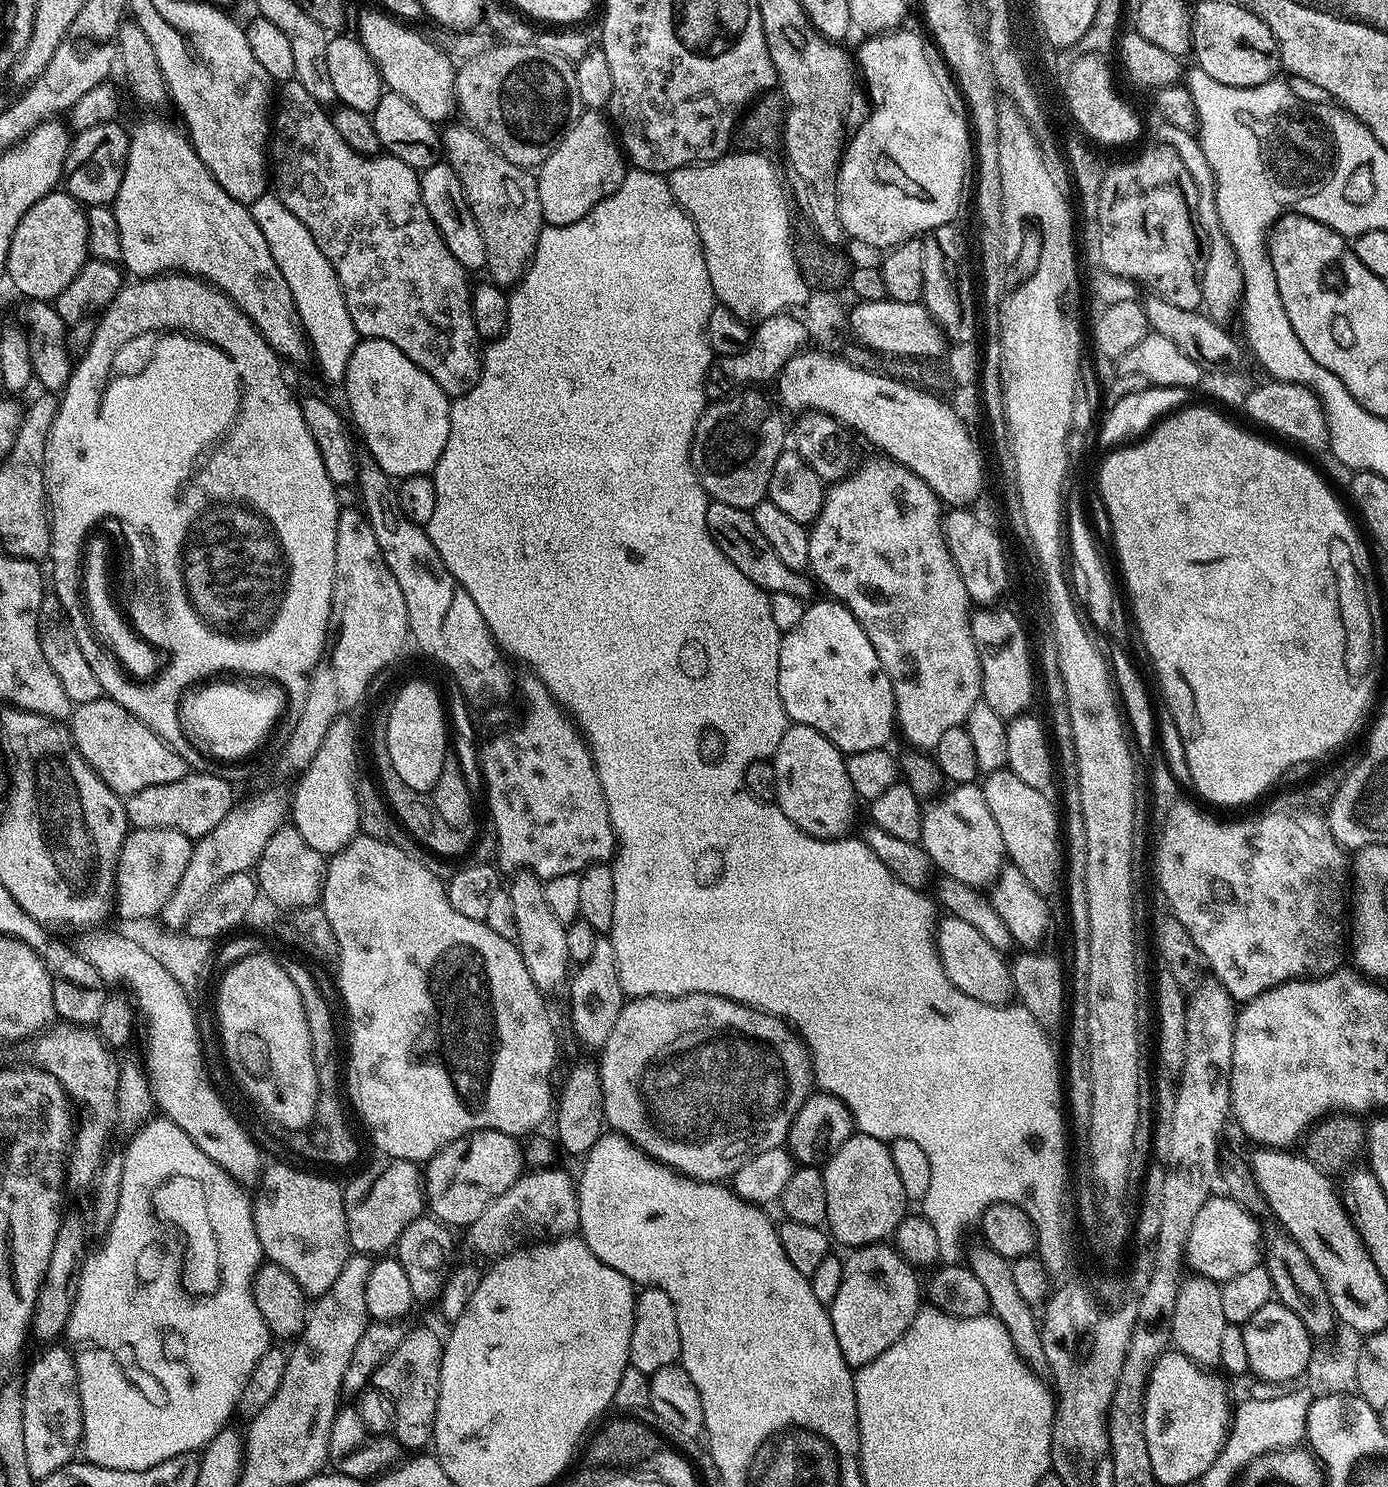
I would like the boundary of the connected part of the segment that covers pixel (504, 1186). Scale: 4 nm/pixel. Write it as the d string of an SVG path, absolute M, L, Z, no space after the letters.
M481 1128L450 1142L426 1164L426 1204L431 1215L445 1226L470 1226L526 1171L521 1141L498 1130Z

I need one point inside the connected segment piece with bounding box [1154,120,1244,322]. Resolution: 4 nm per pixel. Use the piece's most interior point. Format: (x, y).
(1221, 283)

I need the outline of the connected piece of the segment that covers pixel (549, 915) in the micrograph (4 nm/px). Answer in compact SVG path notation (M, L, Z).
M520 870L511 877L512 884L507 885L510 902L514 902L514 919L518 925L515 945L520 949L526 962L526 970L530 970L530 978L540 987L541 992L551 994L563 980L570 967L568 951L566 950L565 921L556 917L548 896L544 893L545 881L527 870Z

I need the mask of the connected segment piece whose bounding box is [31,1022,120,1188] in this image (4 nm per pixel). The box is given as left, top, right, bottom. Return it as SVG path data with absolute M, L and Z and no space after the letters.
M53 1023L32 1042L31 1063L43 1072L50 1073L61 1084L64 1093L74 1105L78 1123L75 1125L70 1151L66 1157L66 1176L68 1172L70 1187L86 1188L93 1183L96 1173L106 1159L104 1147L108 1144L108 1131L112 1124L114 1128L117 1123L116 1095L120 1064L112 1057L115 1056L113 1049L104 1043L100 1033L83 1024Z

